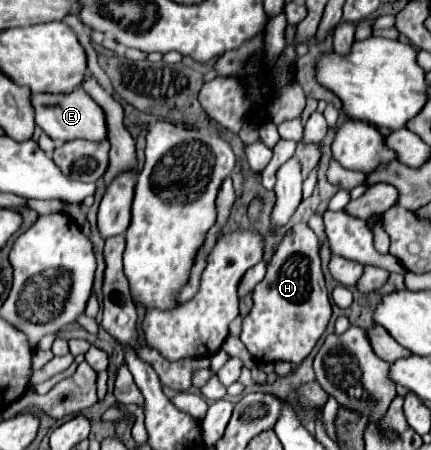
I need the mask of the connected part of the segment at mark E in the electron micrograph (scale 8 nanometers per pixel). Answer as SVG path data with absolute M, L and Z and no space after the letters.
M82 87L78 91L72 91L70 95L32 95L32 105L36 111L36 125L40 125L42 131L54 141L86 139L100 143L108 139L106 115L102 107L94 99L90 99L90 95L86 95Z

